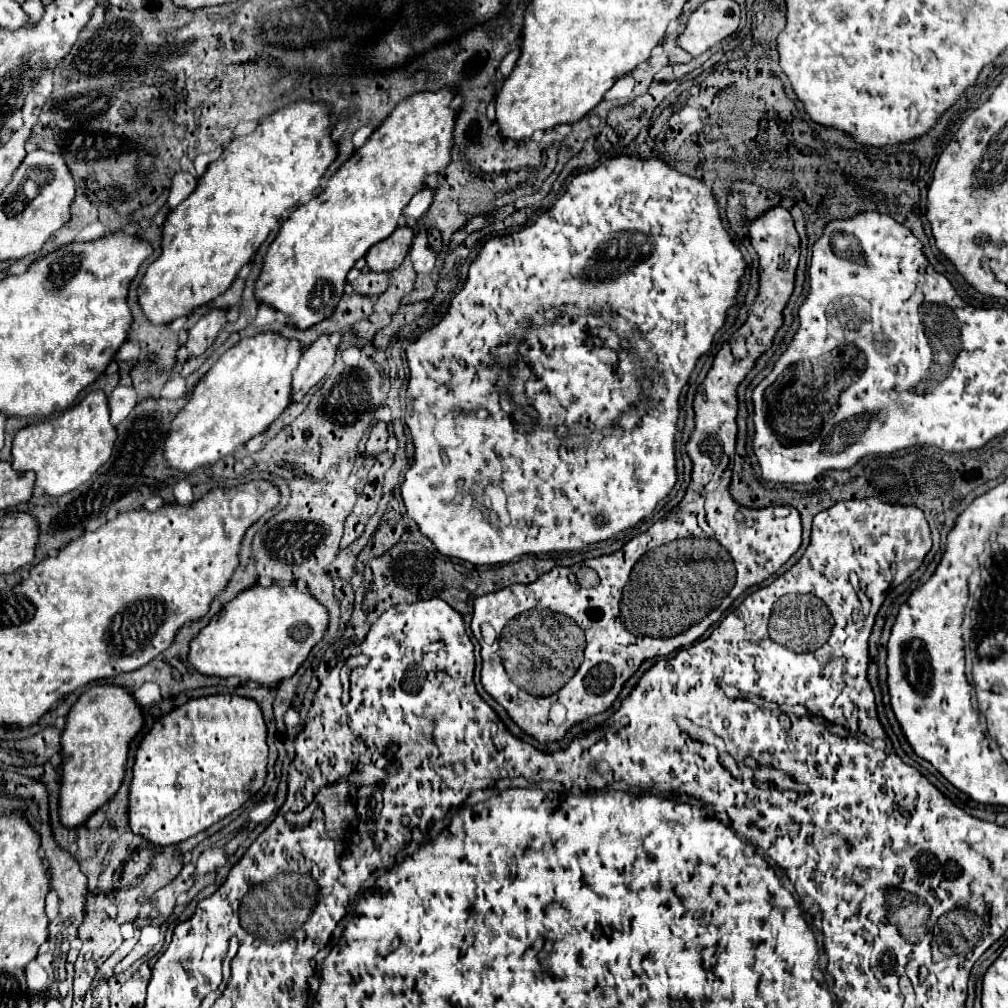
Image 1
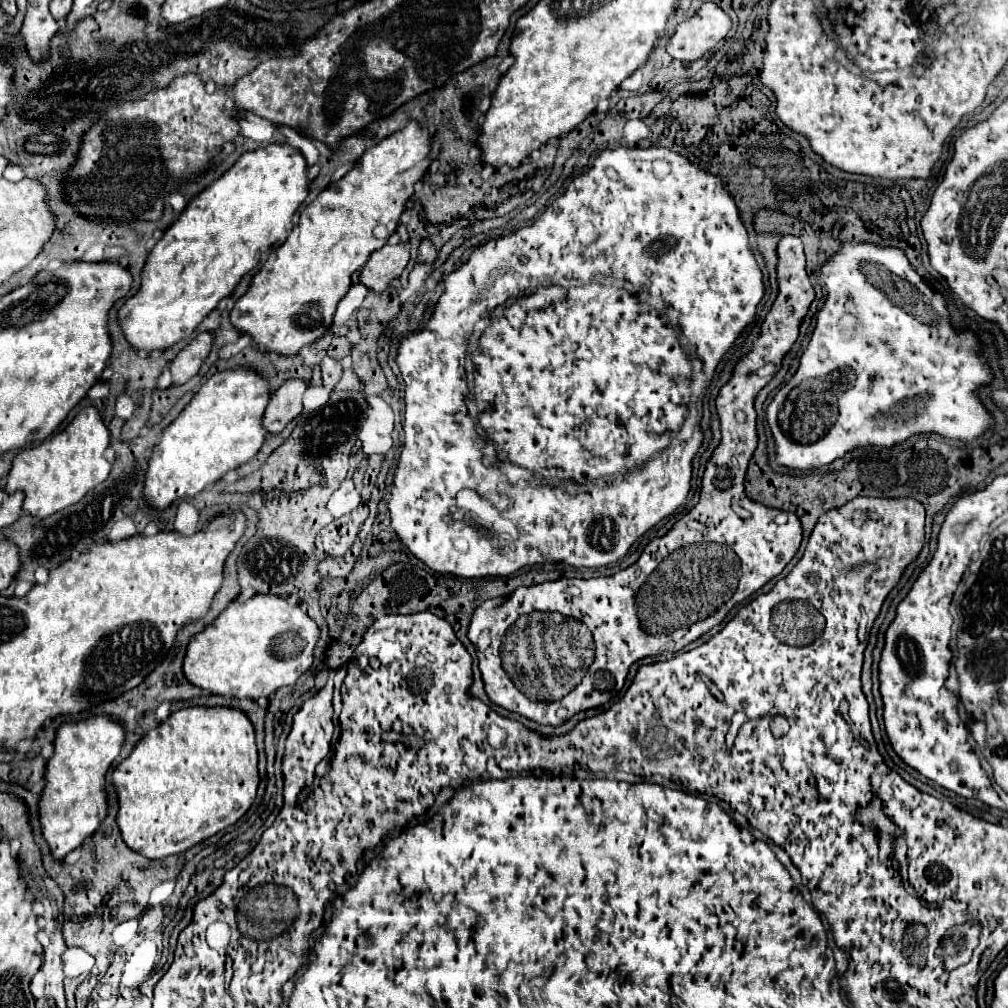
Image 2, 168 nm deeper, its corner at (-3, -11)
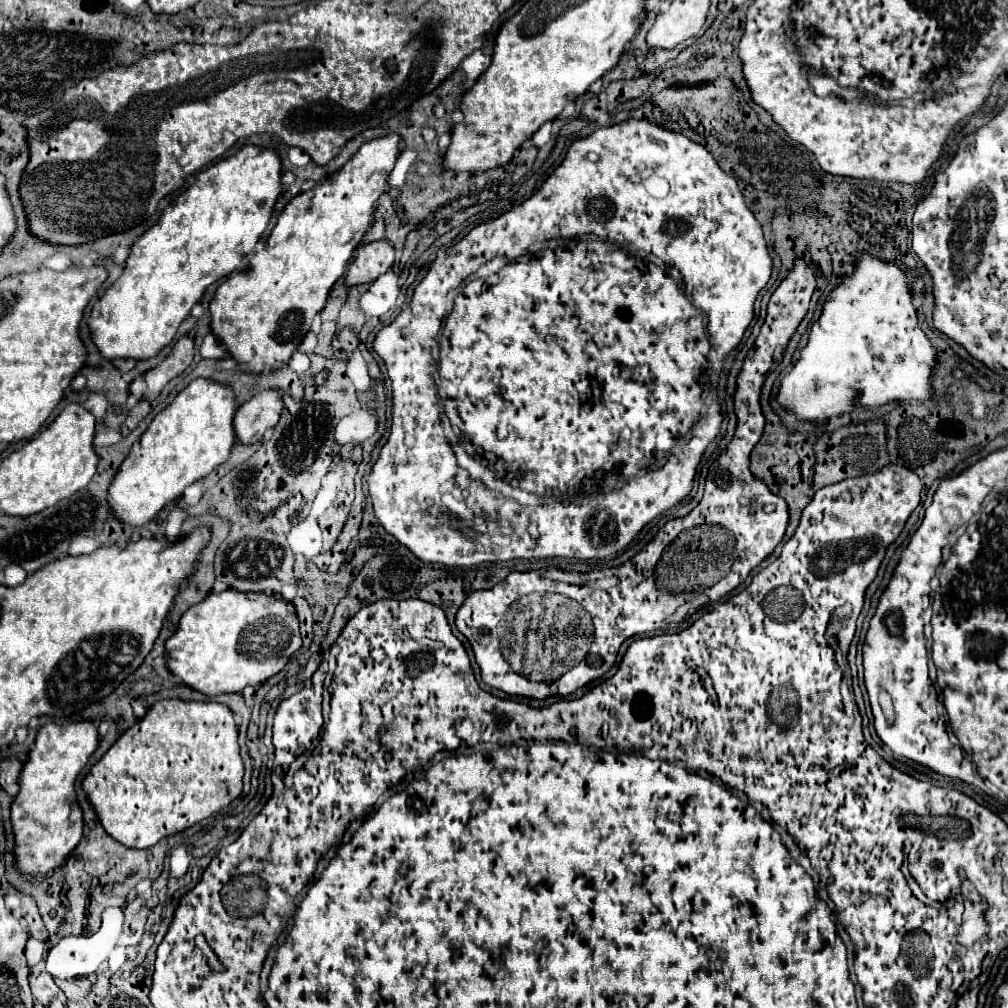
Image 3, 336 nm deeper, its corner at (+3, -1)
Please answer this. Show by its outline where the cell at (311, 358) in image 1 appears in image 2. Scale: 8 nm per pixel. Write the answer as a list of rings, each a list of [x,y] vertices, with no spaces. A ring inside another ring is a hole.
[[[290,378],[270,398],[264,414],[264,426],[270,434],[278,434],[286,424],[302,414],[302,394],[310,386],[310,380]]]

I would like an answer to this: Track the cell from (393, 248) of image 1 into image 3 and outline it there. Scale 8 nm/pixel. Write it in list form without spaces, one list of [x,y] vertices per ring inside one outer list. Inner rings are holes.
[[[386,240],[370,242],[358,248],[356,258],[348,266],[348,274],[344,278],[346,286],[374,282],[380,274],[388,272],[394,262],[394,248]]]

